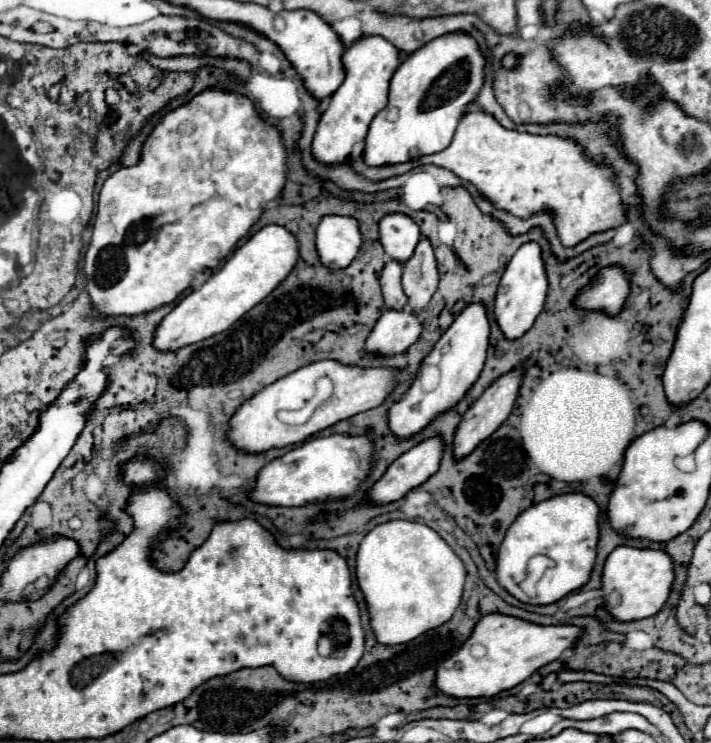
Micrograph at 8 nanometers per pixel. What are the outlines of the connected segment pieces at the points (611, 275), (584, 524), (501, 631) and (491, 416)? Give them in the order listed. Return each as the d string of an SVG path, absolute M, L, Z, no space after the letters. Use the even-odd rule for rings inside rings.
M604 266L574 296L574 306L580 310L600 310L608 316L622 312L630 296L630 274L622 266Z
M570 492L570 494L558 494L544 502L538 502L524 510L516 522L508 528L506 538L498 550L496 558L496 578L498 582L518 600L528 604L554 604L568 596L570 592L582 588L592 574L592 566L596 562L596 544L600 538L598 530L598 516L600 508L598 504L582 494L582 492ZM536 554L550 556L556 566L548 568L544 572L544 578L538 582L538 596L528 598L520 590L520 582L526 578L528 560Z
M488 614L484 616L472 636L460 646L456 654L444 660L436 674L436 688L456 698L496 696L530 678L538 668L558 660L564 650L572 648L584 634L578 626L538 626L520 618Z
M516 368L516 370L510 370L508 374L502 374L496 382L492 382L486 388L486 392L476 400L476 404L464 414L464 418L456 430L456 436L454 436L454 456L456 458L468 456L482 440L486 440L492 432L496 432L498 426L510 416L514 402L518 398L522 376L524 376L524 368Z

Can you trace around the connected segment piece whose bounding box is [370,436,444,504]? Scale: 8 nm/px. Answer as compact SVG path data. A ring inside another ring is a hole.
M432 436L404 452L374 484L370 490L370 500L376 504L388 504L404 498L406 492L424 484L438 470L442 450L444 440L440 436Z

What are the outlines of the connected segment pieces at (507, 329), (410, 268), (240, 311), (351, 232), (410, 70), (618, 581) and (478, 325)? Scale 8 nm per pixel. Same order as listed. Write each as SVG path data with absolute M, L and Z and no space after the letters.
M526 242L516 250L512 260L508 262L506 272L498 286L496 304L494 304L498 326L510 340L520 338L534 324L536 316L544 308L546 290L548 290L548 276L546 276L546 266L542 258L542 248L538 242Z
M426 236L420 238L412 258L404 264L402 288L408 296L408 308L416 314L422 312L438 288L438 264L434 248Z
M268 224L258 230L244 246L240 246L224 266L214 272L198 290L188 294L156 328L154 348L178 350L182 346L206 340L228 330L248 310L260 304L296 266L298 242L296 236L278 224Z
M328 214L316 228L316 250L328 268L346 268L362 246L360 222L352 216Z
M462 30L442 34L412 52L390 82L388 106L370 124L364 146L366 164L398 164L448 148L466 106L484 86L484 68L486 56L478 42Z
M618 546L606 558L602 592L606 598L606 608L620 622L640 620L658 614L670 596L672 584L674 584L674 560L666 550Z
M482 302L468 304L422 362L414 386L404 394L400 402L396 402L390 408L388 412L390 428L398 438L410 438L418 434L438 414L452 408L456 402L464 398L466 390L478 380L482 372L486 350L490 346L488 338L490 338L490 320L486 314L486 306Z

